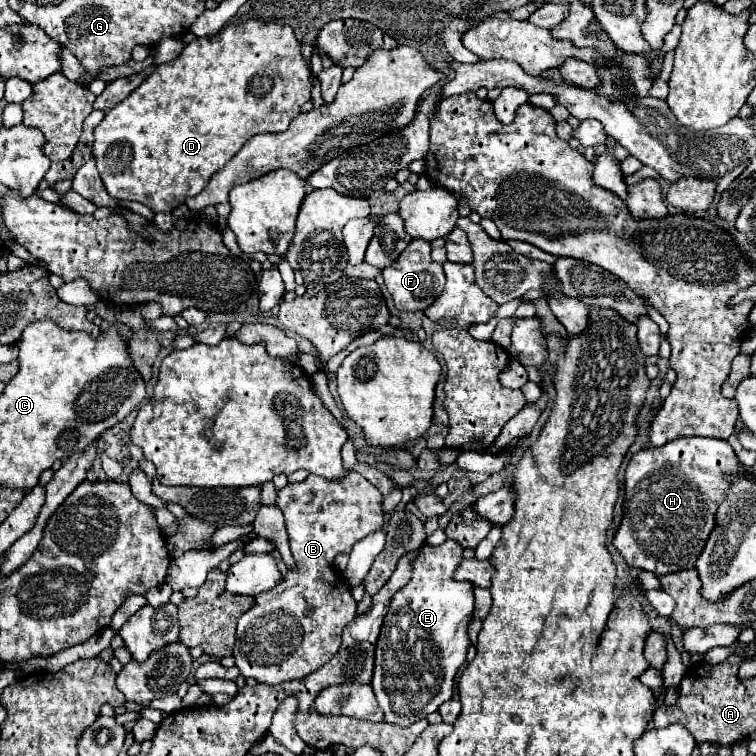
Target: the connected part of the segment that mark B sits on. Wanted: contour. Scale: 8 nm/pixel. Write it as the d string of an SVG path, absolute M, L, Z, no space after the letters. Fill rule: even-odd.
M349 473L349 477L345 477L345 481L339 483L325 481L317 475L309 475L305 481L289 483L287 487L277 491L277 505L281 507L287 521L295 567L287 569L287 575L283 575L273 589L255 595L255 605L237 621L233 657L243 677L253 677L255 681L267 685L301 679L319 669L337 653L341 645L341 631L347 623L353 621L357 603L351 597L351 589L347 587L347 583L335 575L333 561L335 555L349 553L353 543L383 527L381 501L381 491L357 473Z

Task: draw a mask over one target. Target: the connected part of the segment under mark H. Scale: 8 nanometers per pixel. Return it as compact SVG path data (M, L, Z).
M681 437L663 447L635 453L625 467L627 513L613 539L625 563L655 575L691 569L713 529L713 511L723 501L731 475L755 479L723 439Z

